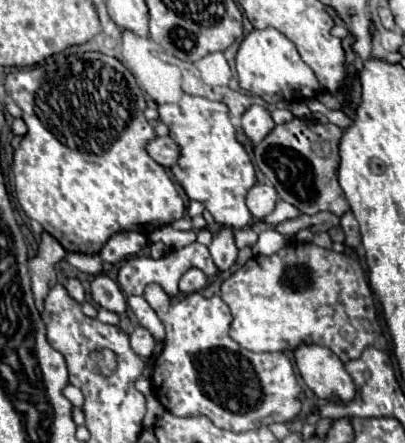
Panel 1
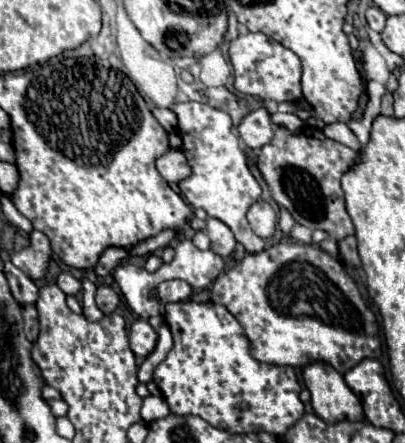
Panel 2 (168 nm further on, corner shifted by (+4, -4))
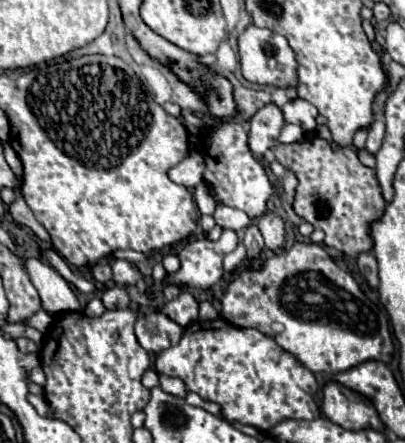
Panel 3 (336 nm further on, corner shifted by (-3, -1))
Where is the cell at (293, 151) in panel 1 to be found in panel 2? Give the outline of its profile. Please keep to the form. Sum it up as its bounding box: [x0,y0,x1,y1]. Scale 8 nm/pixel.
[257,128,357,240]

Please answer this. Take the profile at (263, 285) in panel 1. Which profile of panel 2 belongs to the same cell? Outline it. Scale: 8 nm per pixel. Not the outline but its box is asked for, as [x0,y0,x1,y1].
[211,242,381,374]

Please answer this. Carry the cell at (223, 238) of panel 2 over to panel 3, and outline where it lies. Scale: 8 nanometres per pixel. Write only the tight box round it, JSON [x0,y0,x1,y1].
[214,205,250,231]

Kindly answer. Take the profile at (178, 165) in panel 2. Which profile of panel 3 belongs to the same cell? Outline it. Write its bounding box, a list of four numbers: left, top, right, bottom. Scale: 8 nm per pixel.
[170,151,204,187]

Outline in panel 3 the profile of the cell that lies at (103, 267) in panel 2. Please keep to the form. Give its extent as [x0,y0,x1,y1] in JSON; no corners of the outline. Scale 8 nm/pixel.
[92,265,112,283]

